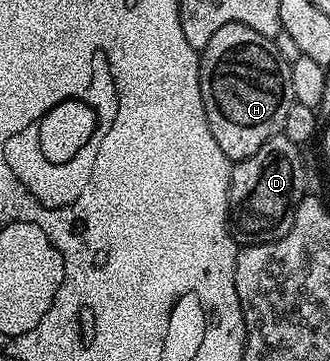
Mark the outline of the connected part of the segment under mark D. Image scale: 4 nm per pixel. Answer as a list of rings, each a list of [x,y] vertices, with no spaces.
[[[276,135],[256,154],[237,161],[230,170],[230,210],[228,213],[232,232],[246,244],[276,242],[292,230],[296,206],[307,195],[306,168],[302,165],[299,145],[288,142],[284,135]]]

